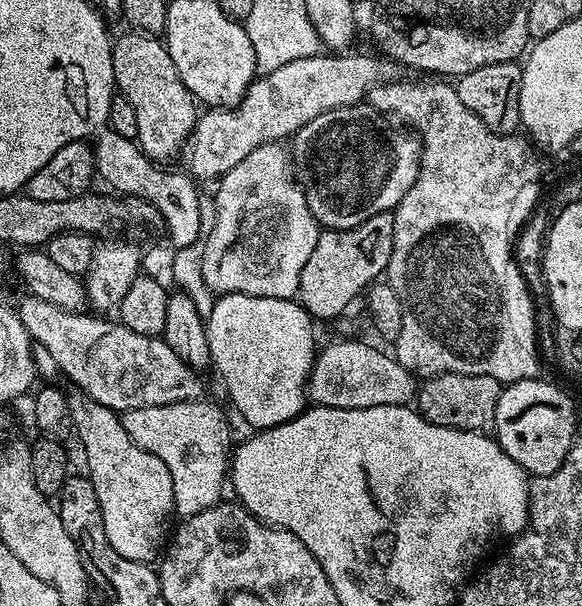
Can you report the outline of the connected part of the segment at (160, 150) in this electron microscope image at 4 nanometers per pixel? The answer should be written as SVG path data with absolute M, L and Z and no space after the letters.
M127 33L112 45L112 64L116 78L116 91L125 95L134 105L134 114L138 117L138 133L135 142L149 159L164 165L167 159L185 150L187 141L192 136L192 130L198 118L197 100L193 99L186 85L182 85L182 77L178 77L178 69L174 69L174 61L170 57L167 46L155 35Z

